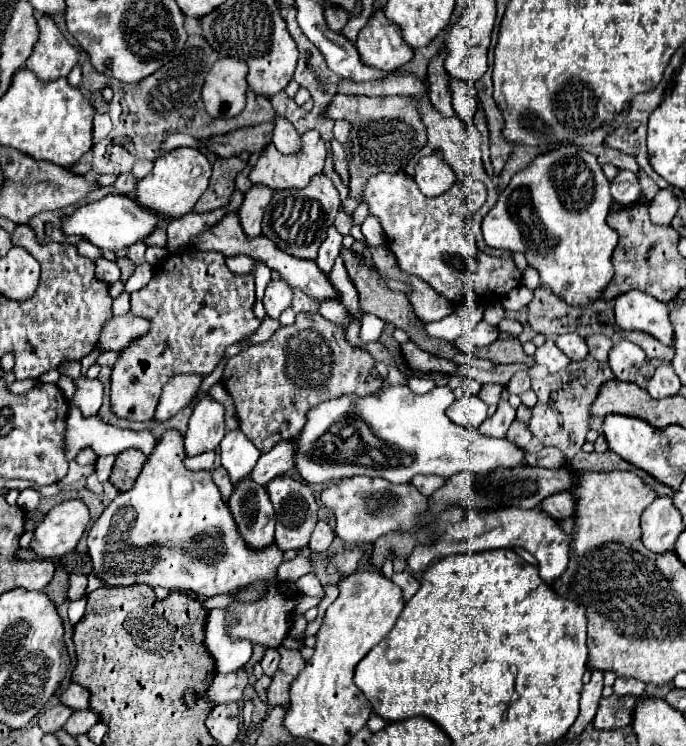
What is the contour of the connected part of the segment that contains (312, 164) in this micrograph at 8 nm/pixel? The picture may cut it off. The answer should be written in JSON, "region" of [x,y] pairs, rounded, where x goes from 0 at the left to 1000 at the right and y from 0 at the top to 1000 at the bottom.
{"region":[[[452,174],[440,182],[440,204],[437,209],[417,209],[408,206],[399,193],[394,193],[385,206],[376,212],[370,228],[364,231],[364,241],[370,247],[388,247],[397,255],[414,255],[414,252],[443,252],[449,249],[452,239],[458,233],[466,233],[472,225],[472,212],[475,212],[475,193],[466,185],[466,180],[461,174]]]}

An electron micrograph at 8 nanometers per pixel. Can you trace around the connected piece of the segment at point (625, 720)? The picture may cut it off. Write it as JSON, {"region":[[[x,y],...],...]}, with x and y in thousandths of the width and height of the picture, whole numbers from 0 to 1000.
{"region":[[[886,933],[875,938],[872,957],[866,962],[866,976],[872,979],[904,979],[921,971],[921,957],[930,936],[927,933]]]}

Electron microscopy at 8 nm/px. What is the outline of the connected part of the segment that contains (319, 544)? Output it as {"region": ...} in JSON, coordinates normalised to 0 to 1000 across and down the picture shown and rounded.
{"region":[[[464,700],[464,702],[461,702],[461,710],[455,713],[455,721],[452,721],[449,735],[452,735],[455,740],[466,743],[466,740],[475,740],[475,737],[481,735],[484,724],[487,724],[487,710],[484,710],[478,702]]]}

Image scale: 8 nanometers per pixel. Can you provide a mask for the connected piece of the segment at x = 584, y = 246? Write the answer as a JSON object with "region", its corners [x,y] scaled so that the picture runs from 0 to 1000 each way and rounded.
{"region":[[[819,198],[784,209],[773,223],[746,236],[743,247],[726,263],[720,279],[703,295],[703,316],[714,332],[761,338],[776,359],[784,362],[787,378],[831,410],[860,410],[878,402],[878,391],[895,370],[892,338],[901,314],[883,300],[889,282],[889,244],[883,241],[869,209],[843,198],[822,204]]]}

